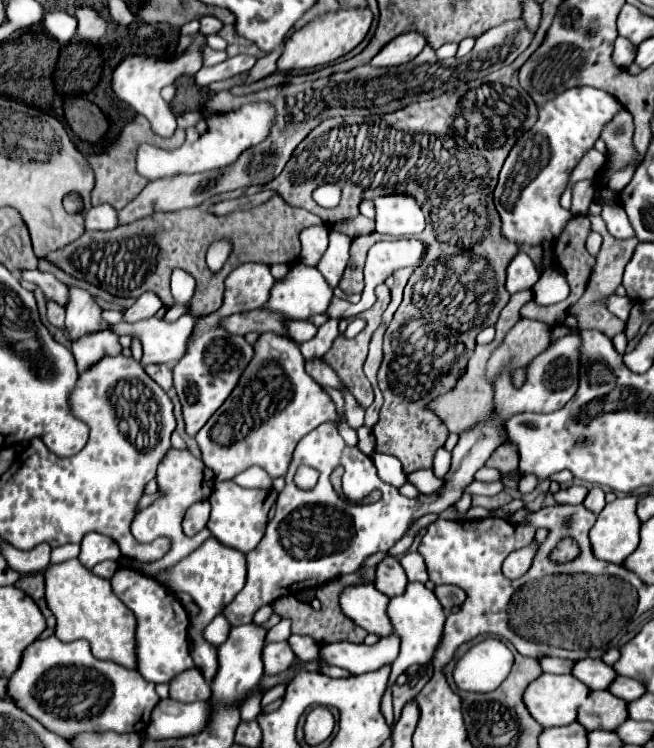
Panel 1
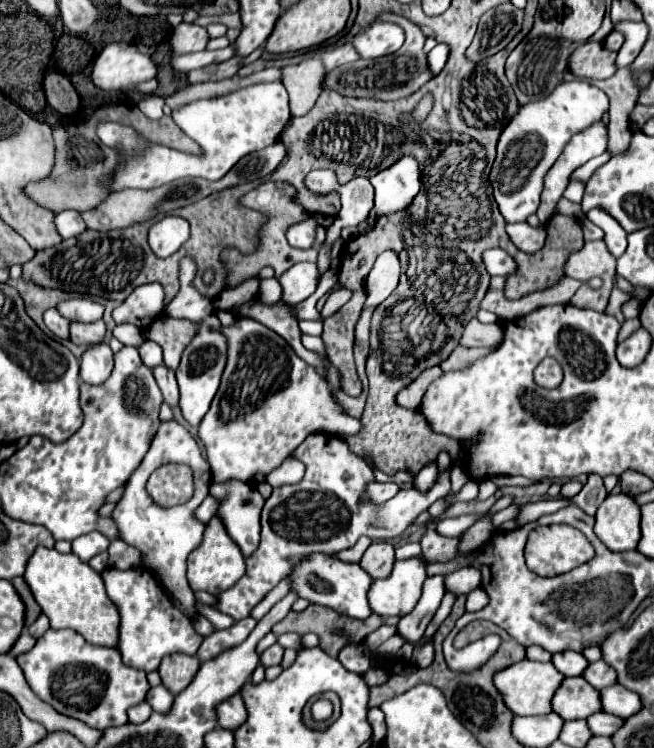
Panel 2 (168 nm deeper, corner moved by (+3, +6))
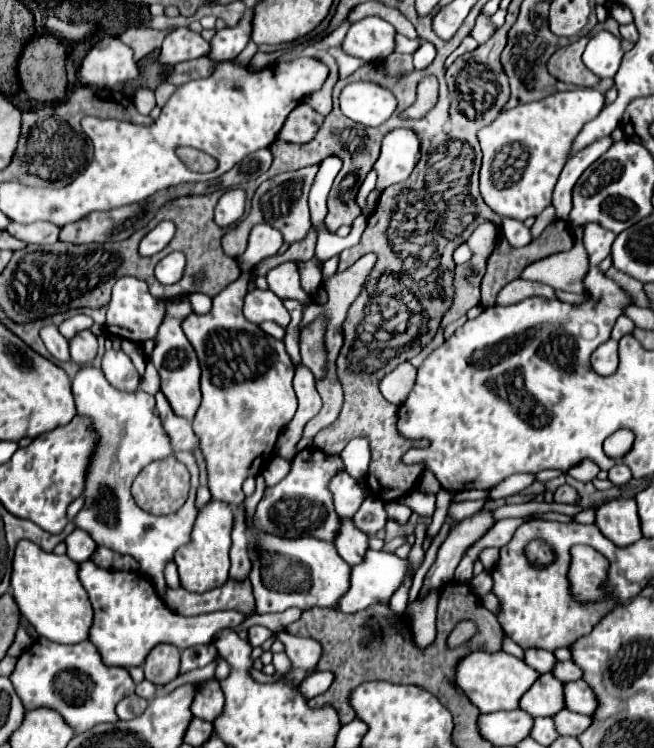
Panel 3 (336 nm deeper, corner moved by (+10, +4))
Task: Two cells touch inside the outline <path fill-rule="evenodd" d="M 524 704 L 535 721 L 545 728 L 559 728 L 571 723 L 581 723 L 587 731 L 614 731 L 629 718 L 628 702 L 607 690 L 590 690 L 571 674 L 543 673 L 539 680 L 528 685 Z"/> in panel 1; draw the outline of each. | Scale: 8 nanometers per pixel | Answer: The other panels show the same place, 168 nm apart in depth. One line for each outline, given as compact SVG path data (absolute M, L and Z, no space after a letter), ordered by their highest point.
M543 673L539 680L528 685L523 698L526 708L539 725L545 728L559 728L577 722L577 712L590 693L587 685L571 674Z
M591 690L577 712L577 722L587 731L614 731L629 718L628 702L607 690Z

